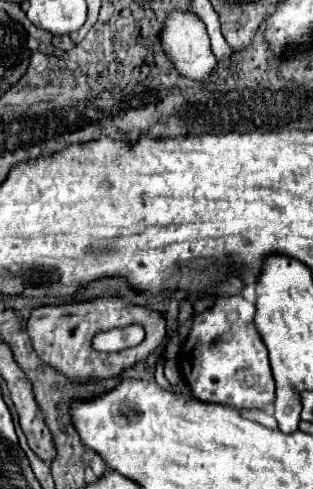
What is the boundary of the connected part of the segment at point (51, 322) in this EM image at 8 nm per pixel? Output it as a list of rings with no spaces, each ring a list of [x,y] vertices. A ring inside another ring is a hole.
[[[97,298],[83,304],[35,308],[27,322],[27,332],[33,340],[33,348],[37,350],[43,362],[55,366],[69,378],[89,380],[89,378],[111,378],[119,374],[123,368],[129,368],[135,362],[147,358],[147,354],[153,352],[165,338],[165,320],[157,312],[151,312],[149,308],[127,304],[123,298]],[[129,324],[141,324],[145,328],[145,340],[139,346],[111,354],[95,352],[91,348],[91,338],[97,332],[123,328]]]

